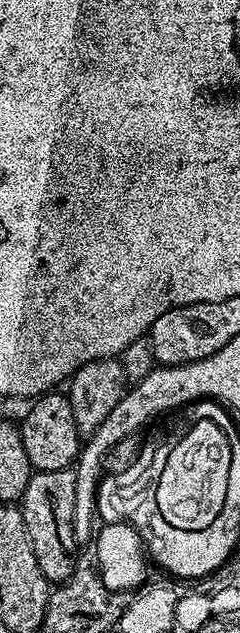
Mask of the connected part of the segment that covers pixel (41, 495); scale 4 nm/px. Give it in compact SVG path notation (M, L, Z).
M73 467L64 470L35 471L20 501L22 517L36 554L40 570L51 582L65 582L74 573L76 541L74 539L74 507L76 506L76 474Z

